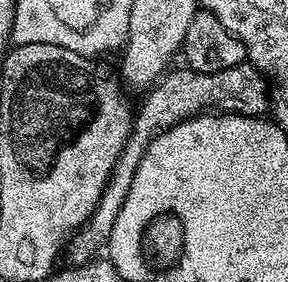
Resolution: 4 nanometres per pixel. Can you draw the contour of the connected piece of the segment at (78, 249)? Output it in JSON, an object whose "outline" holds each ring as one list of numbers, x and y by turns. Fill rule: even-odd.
{"outline":[[250,63,230,66,230,70,222,70,214,74,202,74,187,66,179,67,165,71,160,79,143,93,144,101,141,102,140,108,138,104,135,109,126,146,122,154,118,154,118,162,114,162,114,170,102,190,102,198,98,206,92,211,90,219,72,235,68,242,66,260,69,260,67,262,69,265,87,264,101,255,114,230,118,210,122,210,122,202,126,202,126,194,130,194,130,182,134,182,138,162,142,160,154,138,182,121,190,119,191,116,216,114,221,110,235,110,241,114,264,114,269,111,269,81]]}

